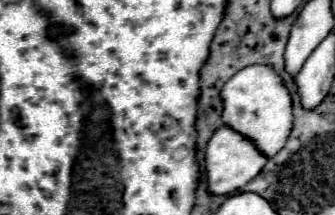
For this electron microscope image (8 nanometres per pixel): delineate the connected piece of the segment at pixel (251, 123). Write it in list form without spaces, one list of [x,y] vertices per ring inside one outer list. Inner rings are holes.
[[[248,65],[238,71],[222,89],[224,99],[224,123],[256,143],[266,155],[276,155],[288,141],[292,131],[292,95],[284,85],[284,79],[270,65]]]

